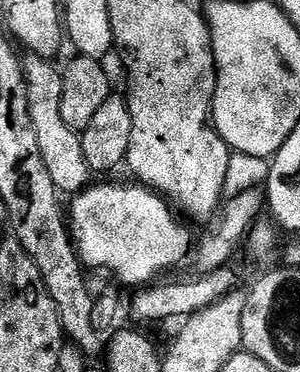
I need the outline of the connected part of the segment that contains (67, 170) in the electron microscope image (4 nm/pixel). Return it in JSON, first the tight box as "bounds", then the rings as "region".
{"bounds":[22,54,91,195],"region":[[[26,54],[22,58],[25,79],[29,86],[28,105],[33,126],[37,132],[39,151],[43,151],[43,163],[47,163],[47,171],[51,179],[55,179],[55,187],[62,194],[76,195],[90,184],[91,174],[87,167],[87,159],[83,159],[83,143],[80,134],[67,126],[62,117],[62,99],[64,76],[48,58]]]}

